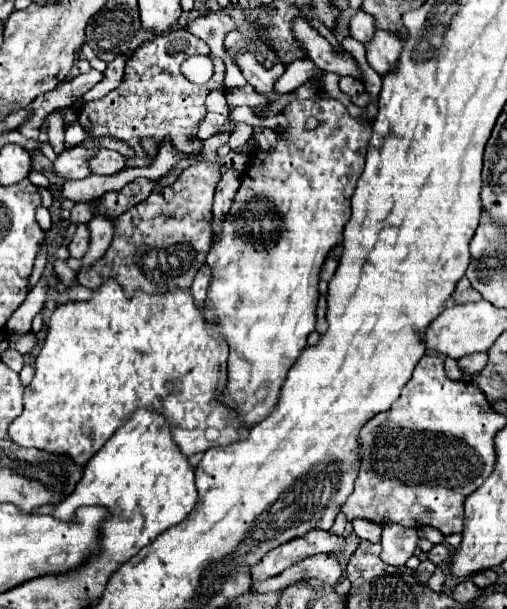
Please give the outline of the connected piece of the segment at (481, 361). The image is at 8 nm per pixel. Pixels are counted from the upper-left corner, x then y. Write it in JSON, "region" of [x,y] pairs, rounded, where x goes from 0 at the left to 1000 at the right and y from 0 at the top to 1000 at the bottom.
{"region":[[[935,580],[935,583],[923,583],[923,586],[911,586],[903,589],[903,599],[911,609],[927,609],[927,612],[943,612],[959,603],[963,596],[963,583],[959,580]]]}

